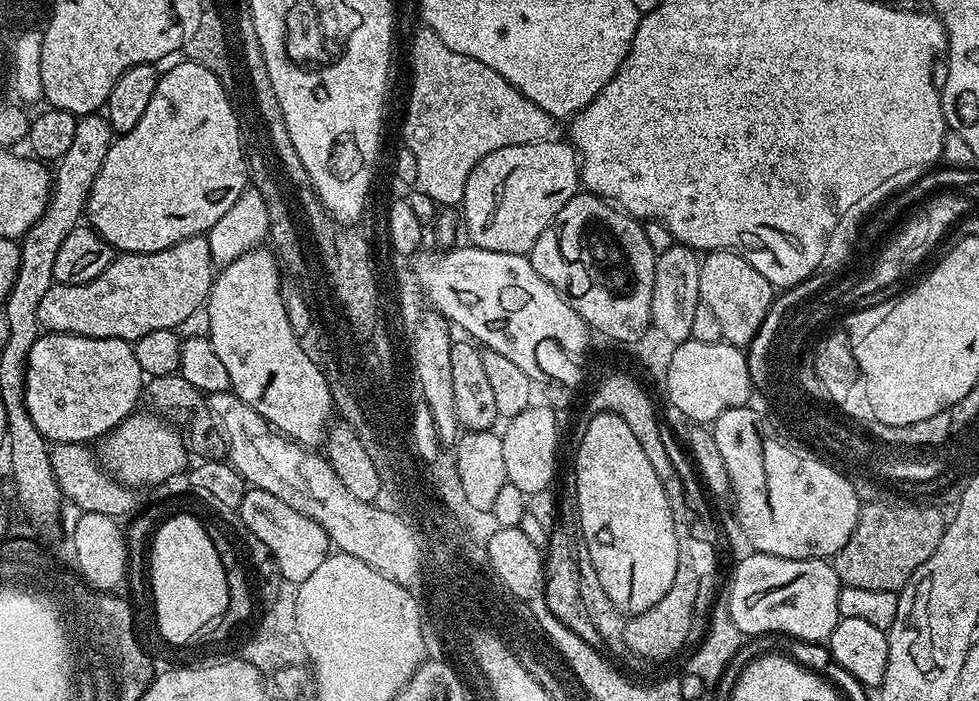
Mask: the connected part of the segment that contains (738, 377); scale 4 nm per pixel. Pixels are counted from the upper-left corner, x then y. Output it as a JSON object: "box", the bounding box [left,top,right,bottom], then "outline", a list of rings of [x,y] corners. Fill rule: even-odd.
{"box":[662,338,753,426],"outline":[[[689,338],[675,345],[670,358],[669,373],[662,383],[662,388],[668,391],[668,400],[685,416],[700,426],[708,426],[715,422],[723,412],[731,408],[745,407],[753,399],[751,374],[748,369],[748,357],[745,349],[718,342],[698,342]]]}

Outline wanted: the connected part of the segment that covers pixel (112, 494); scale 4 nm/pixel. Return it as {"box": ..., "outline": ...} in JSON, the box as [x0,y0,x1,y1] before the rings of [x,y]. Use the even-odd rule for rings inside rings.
{"box":[50,444,137,518],"outline":[[[88,444],[51,445],[50,462],[63,499],[75,505],[80,512],[123,518],[135,506],[137,493],[111,476],[100,464],[97,453],[90,449]]]}

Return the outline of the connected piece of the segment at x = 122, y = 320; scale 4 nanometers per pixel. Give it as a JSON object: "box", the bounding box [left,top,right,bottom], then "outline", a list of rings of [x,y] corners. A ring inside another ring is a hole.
{"box":[38,236,214,342],"outline":[[[191,236],[190,239],[178,242],[161,252],[117,255],[106,271],[85,284],[53,283],[38,306],[38,318],[41,329],[48,332],[135,342],[150,334],[150,330],[179,329],[179,324],[186,323],[199,308],[201,311],[205,307],[213,279],[214,265],[207,239],[204,236]]]}

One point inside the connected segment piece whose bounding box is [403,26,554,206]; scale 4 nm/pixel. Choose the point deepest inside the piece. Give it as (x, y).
(459, 111)

